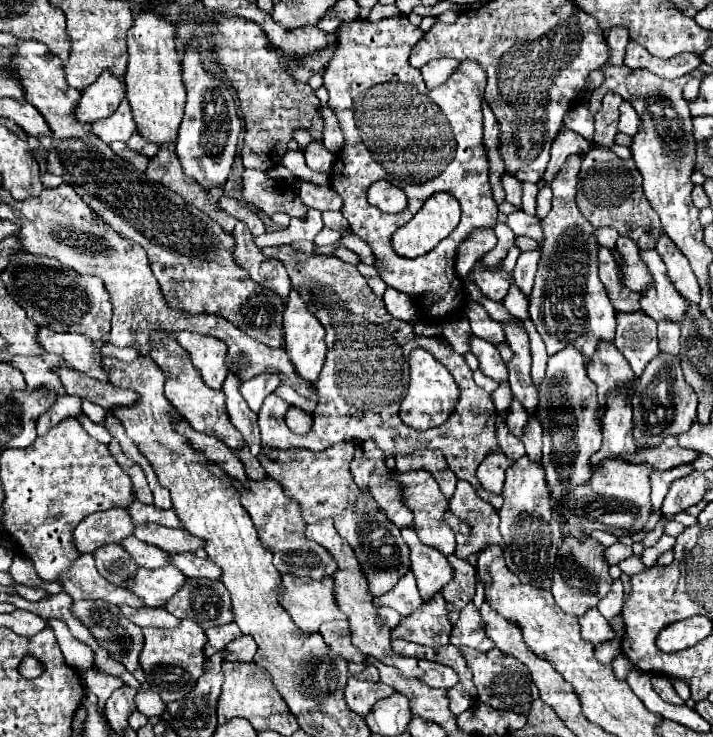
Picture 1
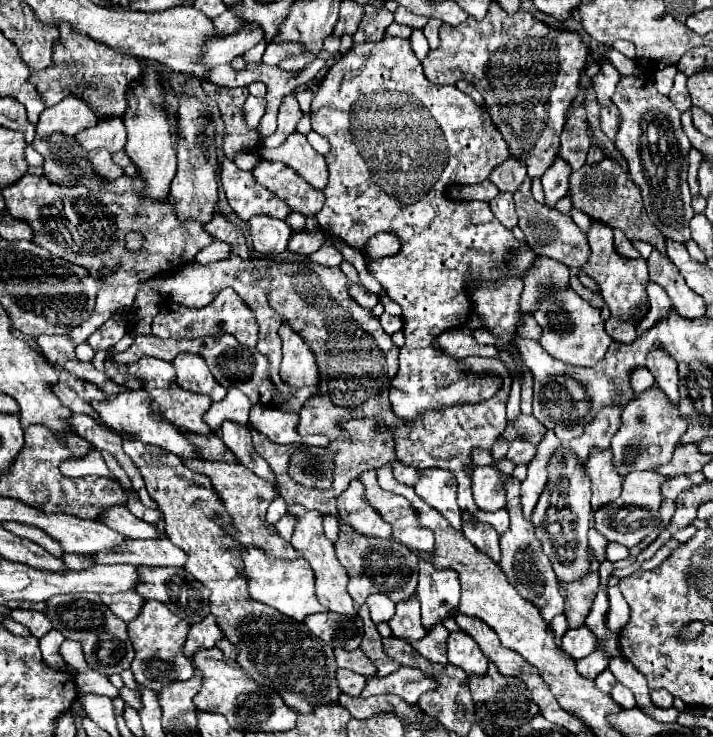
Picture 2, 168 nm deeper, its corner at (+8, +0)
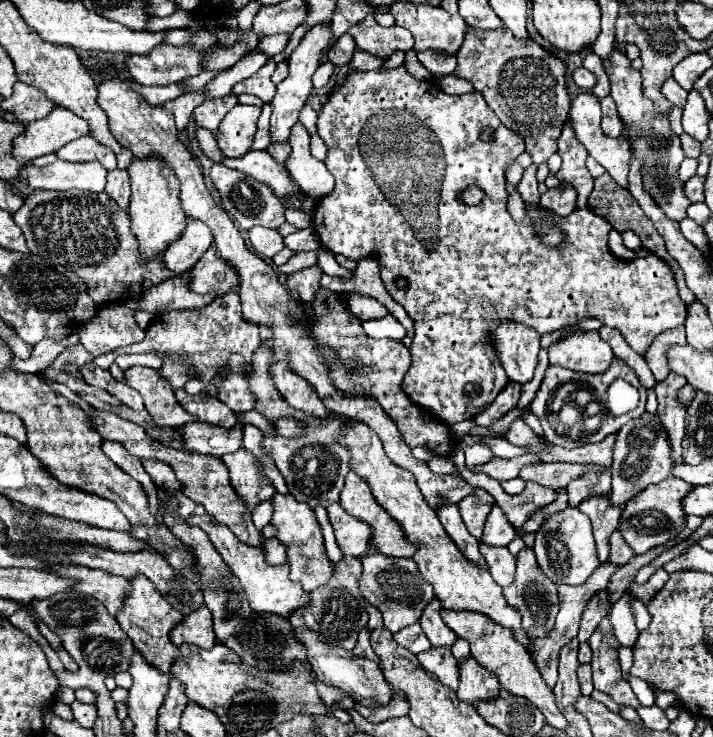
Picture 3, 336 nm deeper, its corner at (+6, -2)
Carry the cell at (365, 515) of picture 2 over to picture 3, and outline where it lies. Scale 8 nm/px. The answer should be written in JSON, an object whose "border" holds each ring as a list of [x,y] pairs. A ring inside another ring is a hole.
{"border":[[[338,502],[328,506],[328,516],[330,516],[330,524],[336,534],[336,542],[346,556],[358,558],[370,550],[368,536],[372,536],[372,528],[368,528],[364,520],[360,522],[354,516],[344,514],[344,508],[340,508]]]}

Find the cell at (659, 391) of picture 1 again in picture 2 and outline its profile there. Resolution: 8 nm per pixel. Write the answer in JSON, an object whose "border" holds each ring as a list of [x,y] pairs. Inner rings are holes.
{"border":[[[646,390],[636,394],[636,398],[622,410],[622,424],[612,438],[612,462],[618,474],[624,478],[634,470],[656,470],[658,466],[668,464],[684,432],[686,422],[682,422],[680,410],[662,398],[662,390]]]}

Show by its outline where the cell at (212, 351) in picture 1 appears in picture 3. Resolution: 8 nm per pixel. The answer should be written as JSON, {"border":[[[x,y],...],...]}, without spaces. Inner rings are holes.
{"border":[[[178,388],[174,394],[182,408],[198,416],[202,422],[210,422],[224,428],[232,428],[236,424],[236,412],[232,412],[212,394],[188,394],[184,388]]]}

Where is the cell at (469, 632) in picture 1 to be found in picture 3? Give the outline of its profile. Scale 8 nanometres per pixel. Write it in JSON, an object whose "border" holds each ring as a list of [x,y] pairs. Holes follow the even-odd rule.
{"border":[[[472,656],[460,660],[458,668],[460,668],[460,684],[456,694],[462,702],[476,706],[478,702],[494,700],[498,696],[500,684],[496,684],[492,672],[488,672],[488,668],[484,668],[482,664],[476,664]]]}

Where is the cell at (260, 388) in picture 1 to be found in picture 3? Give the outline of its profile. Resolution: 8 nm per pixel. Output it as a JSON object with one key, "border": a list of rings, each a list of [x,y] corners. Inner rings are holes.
{"border":[[[238,420],[234,428],[224,432],[222,428],[212,428],[210,424],[192,422],[182,426],[182,444],[198,454],[222,456],[228,452],[236,452],[242,446],[244,422]]]}

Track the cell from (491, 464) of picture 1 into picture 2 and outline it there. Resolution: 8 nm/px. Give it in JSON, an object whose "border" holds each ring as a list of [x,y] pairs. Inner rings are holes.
{"border":[[[492,466],[474,468],[472,492],[476,506],[484,512],[496,512],[506,508],[506,490],[500,482],[500,474]]]}

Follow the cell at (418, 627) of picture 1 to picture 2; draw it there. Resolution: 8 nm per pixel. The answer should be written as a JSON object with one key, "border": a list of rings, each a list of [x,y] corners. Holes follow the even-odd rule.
{"border":[[[434,626],[434,630],[428,630],[426,638],[422,642],[412,642],[412,646],[430,662],[436,664],[448,664],[446,658],[446,646],[448,646],[448,630],[444,626]]]}

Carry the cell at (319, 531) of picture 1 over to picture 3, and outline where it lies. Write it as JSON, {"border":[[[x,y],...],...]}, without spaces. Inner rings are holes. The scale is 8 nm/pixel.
{"border":[[[278,494],[274,496],[274,516],[270,520],[278,526],[276,538],[282,540],[288,546],[288,562],[290,562],[290,578],[298,580],[306,592],[314,592],[316,588],[328,584],[328,580],[334,576],[336,568],[326,556],[324,538],[322,538],[322,526],[316,520],[316,514],[308,504],[298,502],[292,494]]]}

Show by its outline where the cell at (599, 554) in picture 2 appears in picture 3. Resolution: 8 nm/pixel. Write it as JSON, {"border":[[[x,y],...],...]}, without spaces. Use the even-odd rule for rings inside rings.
{"border":[[[616,530],[612,536],[610,536],[610,556],[608,556],[608,562],[612,564],[624,564],[628,562],[628,558],[632,558],[632,550],[628,548],[628,544],[622,540],[622,535],[619,530]]]}

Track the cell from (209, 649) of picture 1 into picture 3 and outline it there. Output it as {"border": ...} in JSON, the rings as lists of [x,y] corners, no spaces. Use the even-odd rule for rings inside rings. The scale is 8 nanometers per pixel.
{"border":[[[206,606],[186,616],[170,634],[174,646],[182,644],[194,644],[200,648],[212,648],[216,644],[214,628],[212,628],[212,614]]]}

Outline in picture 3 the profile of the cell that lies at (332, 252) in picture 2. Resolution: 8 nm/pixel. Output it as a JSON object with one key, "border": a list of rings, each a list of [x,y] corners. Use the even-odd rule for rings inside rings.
{"border":[[[314,264],[310,268],[304,268],[304,270],[288,276],[288,286],[294,288],[300,294],[300,300],[312,302],[314,300],[314,292],[320,286],[320,278],[322,278],[322,272]]]}

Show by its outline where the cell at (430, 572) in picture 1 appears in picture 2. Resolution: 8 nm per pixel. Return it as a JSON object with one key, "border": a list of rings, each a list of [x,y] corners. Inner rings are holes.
{"border":[[[420,560],[418,600],[422,604],[422,626],[430,630],[452,614],[460,598],[460,582],[452,570],[434,570],[430,562]]]}

